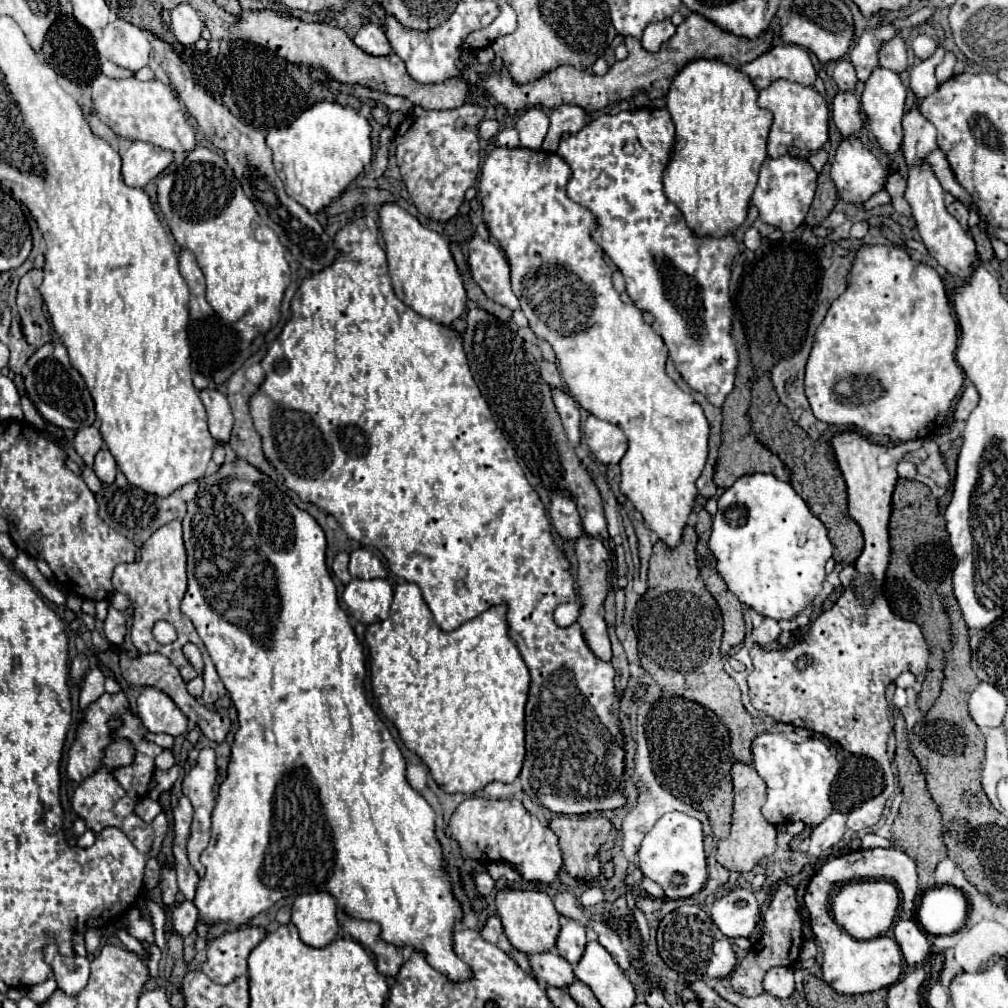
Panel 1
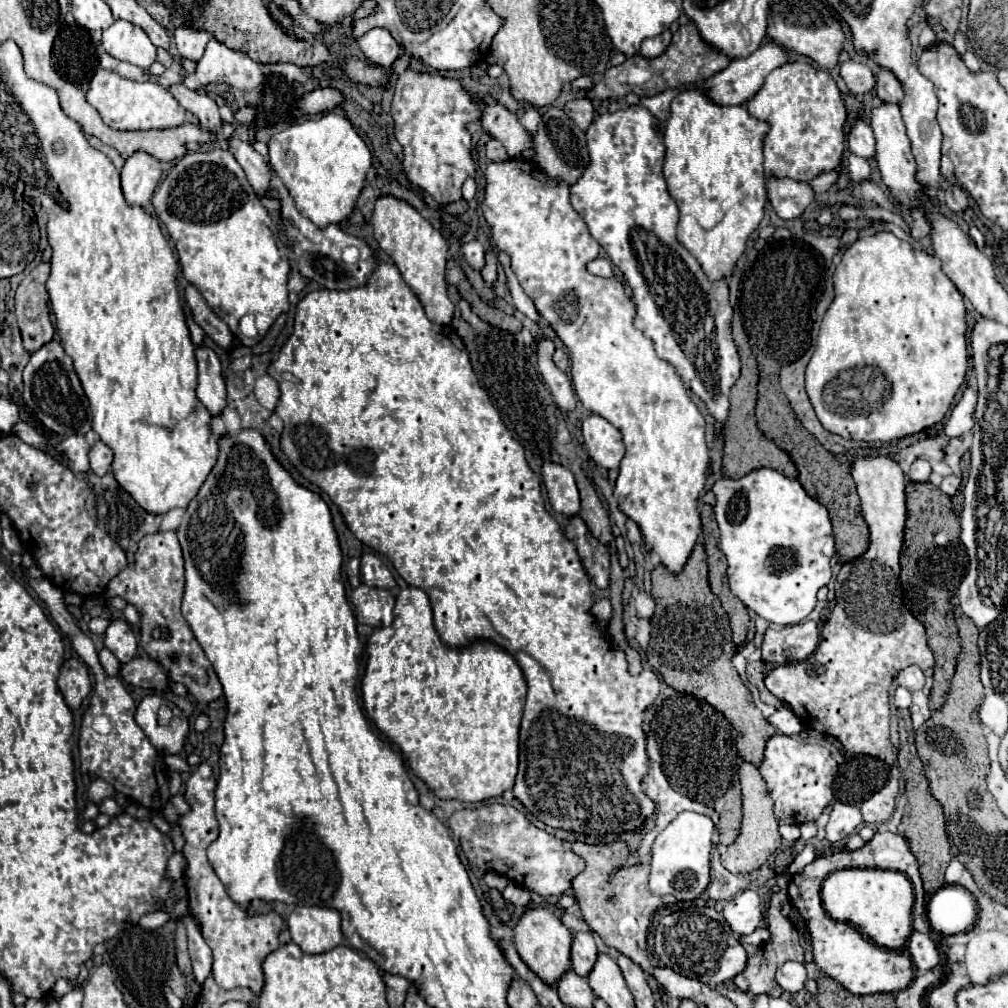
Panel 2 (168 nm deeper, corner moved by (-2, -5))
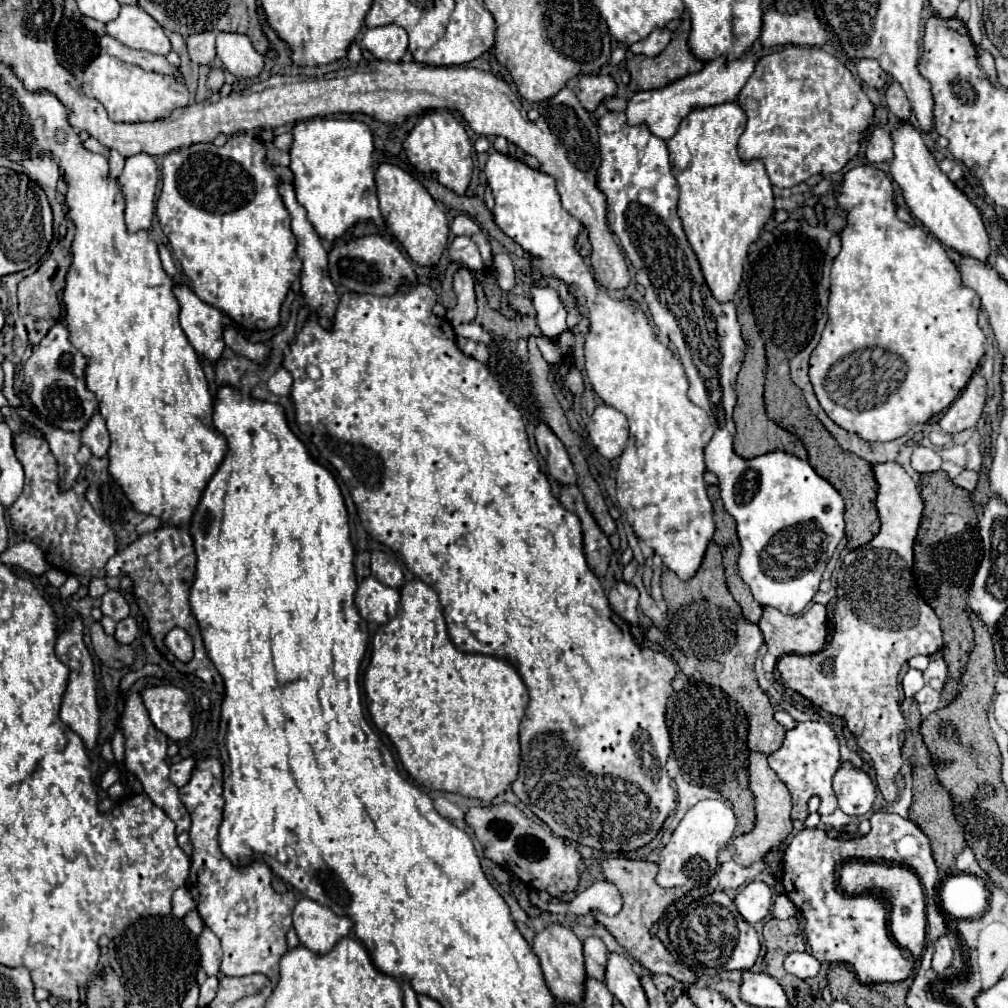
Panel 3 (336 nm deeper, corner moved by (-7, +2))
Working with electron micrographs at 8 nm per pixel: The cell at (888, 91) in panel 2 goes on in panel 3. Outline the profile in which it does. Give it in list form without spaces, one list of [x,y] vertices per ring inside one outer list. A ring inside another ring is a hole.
[[[892,80],[886,88],[886,104],[888,104],[888,110],[900,118],[900,120],[908,120],[910,118],[910,102],[902,90],[902,86]]]

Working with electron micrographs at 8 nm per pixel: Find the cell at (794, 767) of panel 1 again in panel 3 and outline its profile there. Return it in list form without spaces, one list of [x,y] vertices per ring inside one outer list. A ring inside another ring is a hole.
[[[798,722],[792,730],[786,732],[786,738],[780,750],[768,756],[768,764],[792,794],[792,820],[802,820],[802,822],[806,820],[808,800],[812,796],[820,798],[820,808],[818,808],[820,816],[832,814],[838,808],[838,802],[832,790],[832,774],[836,774],[840,766],[840,744],[830,724]]]

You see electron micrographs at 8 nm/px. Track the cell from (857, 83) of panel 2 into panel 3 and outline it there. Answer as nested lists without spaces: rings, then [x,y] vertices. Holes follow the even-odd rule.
[[[862,58],[856,64],[858,76],[864,84],[872,86],[872,88],[882,88],[886,84],[886,72],[880,68],[880,64],[872,58]]]

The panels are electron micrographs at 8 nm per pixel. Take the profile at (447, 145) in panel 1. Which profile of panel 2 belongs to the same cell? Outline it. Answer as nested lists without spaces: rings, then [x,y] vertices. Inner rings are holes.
[[[407,69],[399,75],[395,83],[395,97],[391,105],[391,115],[395,121],[395,137],[403,145],[403,171],[407,179],[425,189],[439,205],[459,201],[461,199],[461,185],[463,181],[475,173],[475,163],[471,159],[471,135],[467,131],[467,123],[479,119],[479,105],[471,101],[471,91],[459,85],[455,79],[445,79],[441,75],[429,73],[415,73]]]

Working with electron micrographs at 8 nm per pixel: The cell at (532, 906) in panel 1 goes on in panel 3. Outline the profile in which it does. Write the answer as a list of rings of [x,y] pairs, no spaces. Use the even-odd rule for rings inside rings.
[[[550,924],[542,932],[536,932],[534,936],[534,946],[532,952],[540,960],[540,968],[544,972],[544,980],[548,990],[556,996],[560,1002],[570,1002],[570,1004],[580,1004],[582,1002],[582,990],[584,990],[584,956],[582,956],[582,942],[576,938],[572,930],[568,930],[562,924]]]

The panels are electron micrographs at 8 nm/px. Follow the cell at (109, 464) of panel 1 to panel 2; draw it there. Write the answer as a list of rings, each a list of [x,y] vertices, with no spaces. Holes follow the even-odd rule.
[[[95,441],[91,445],[91,451],[89,451],[89,461],[91,461],[91,471],[95,475],[105,475],[111,467],[111,461],[113,461],[113,451],[103,443],[103,441]]]

